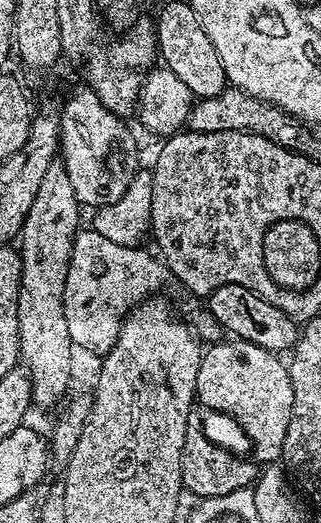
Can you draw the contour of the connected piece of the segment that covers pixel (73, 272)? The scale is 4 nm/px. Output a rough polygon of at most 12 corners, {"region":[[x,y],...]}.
{"region":[[76,232],[63,291],[76,349],[107,353],[169,269]]}

